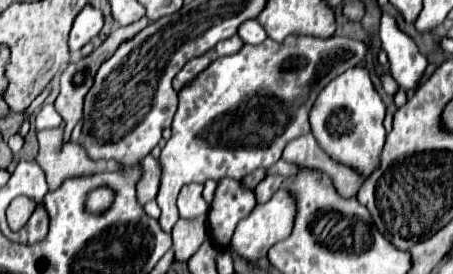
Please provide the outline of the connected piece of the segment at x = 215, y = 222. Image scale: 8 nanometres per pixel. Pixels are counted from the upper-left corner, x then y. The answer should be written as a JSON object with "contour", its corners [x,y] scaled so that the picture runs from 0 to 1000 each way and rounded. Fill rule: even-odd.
{"contour":[[[486,657],[459,774],[459,847],[472,891],[503,905],[525,803],[543,796],[561,752],[556,693],[539,693],[521,657]]]}

